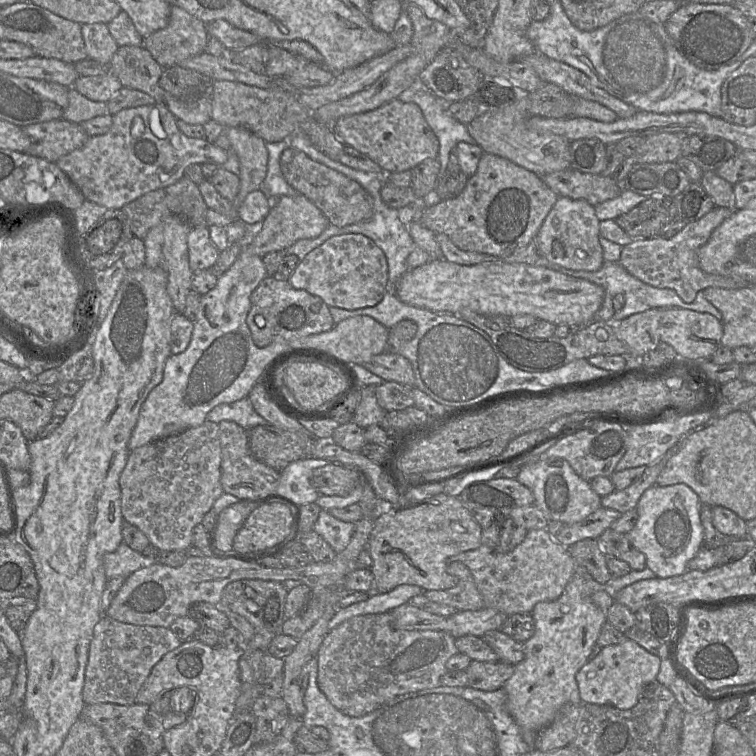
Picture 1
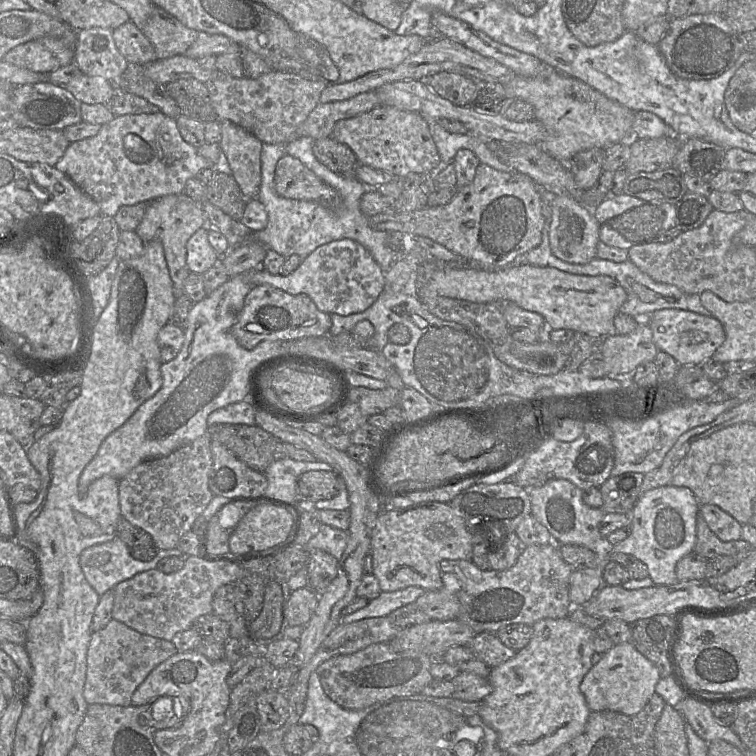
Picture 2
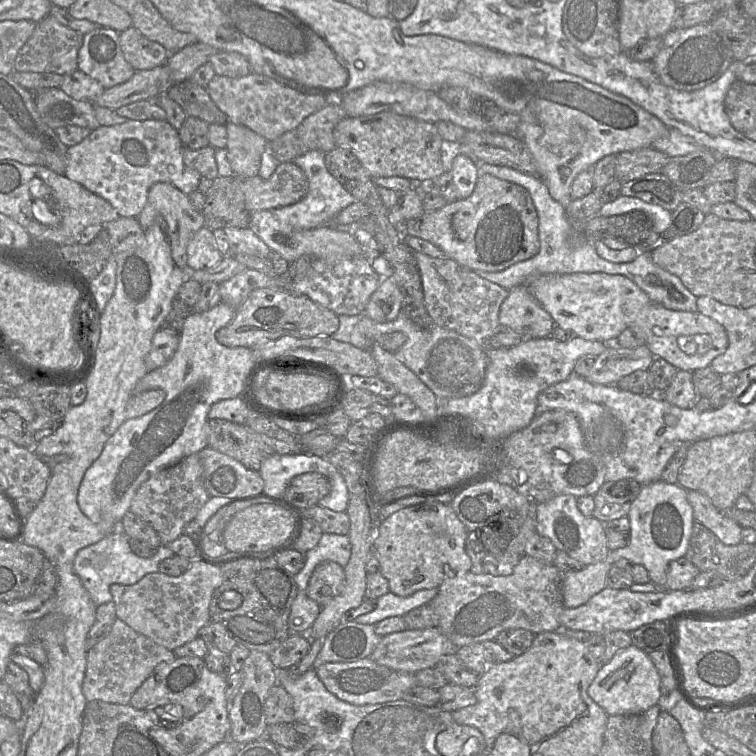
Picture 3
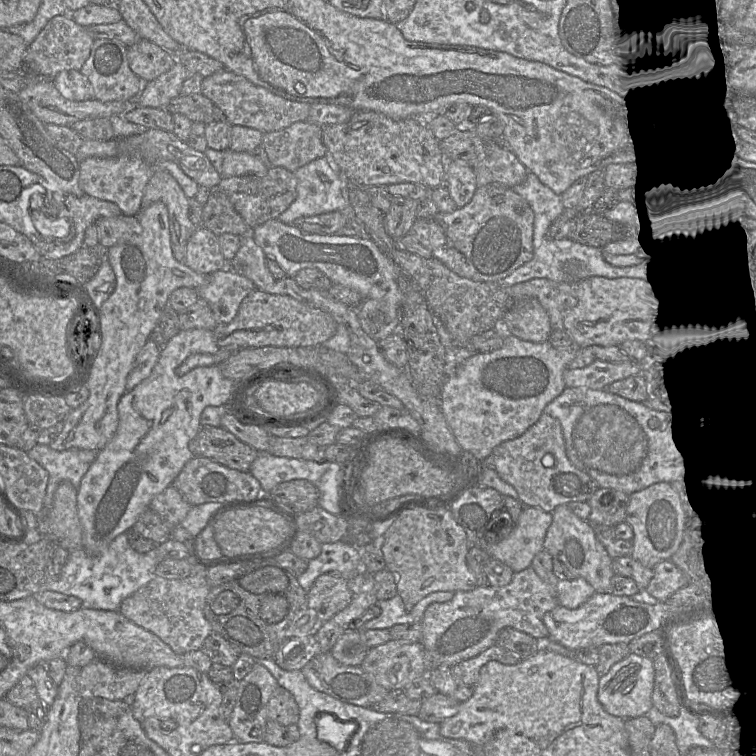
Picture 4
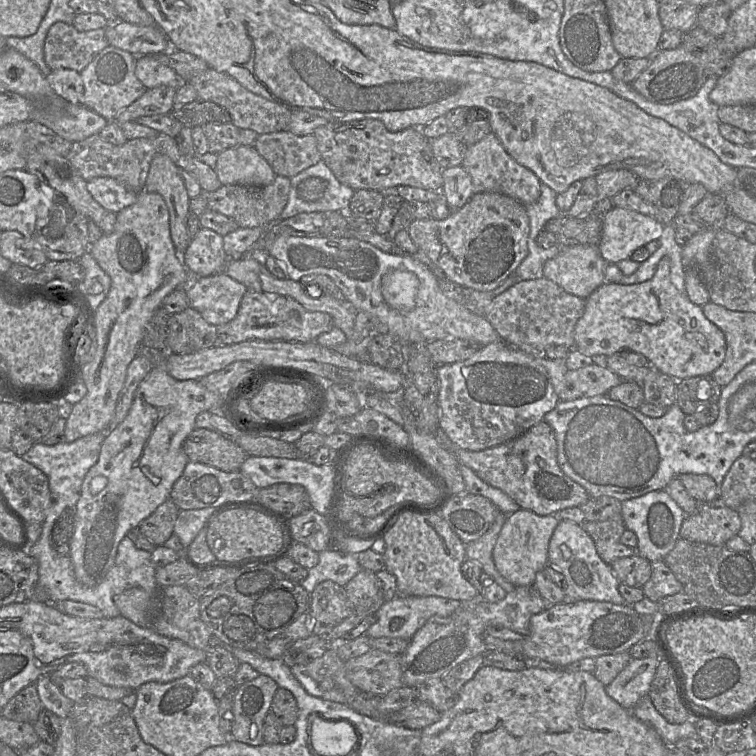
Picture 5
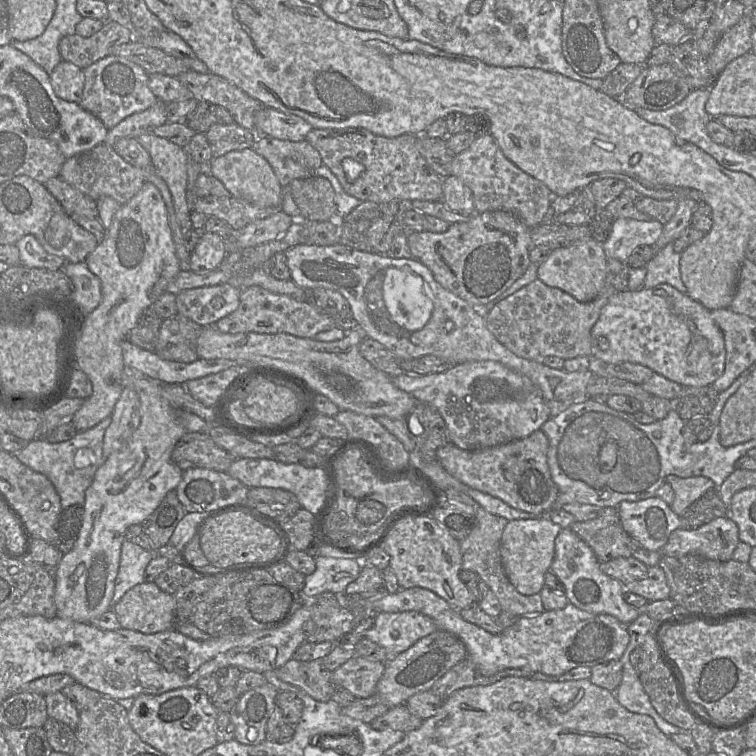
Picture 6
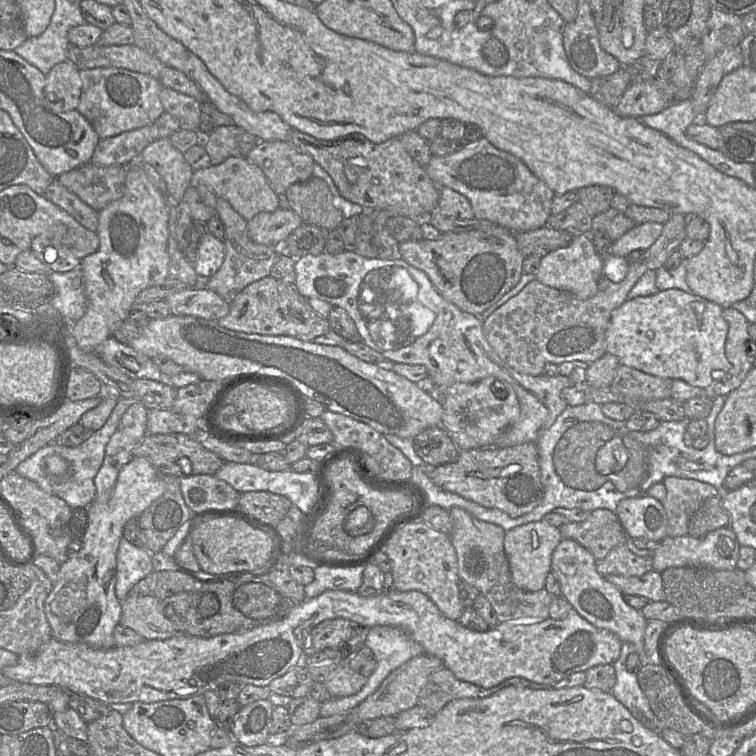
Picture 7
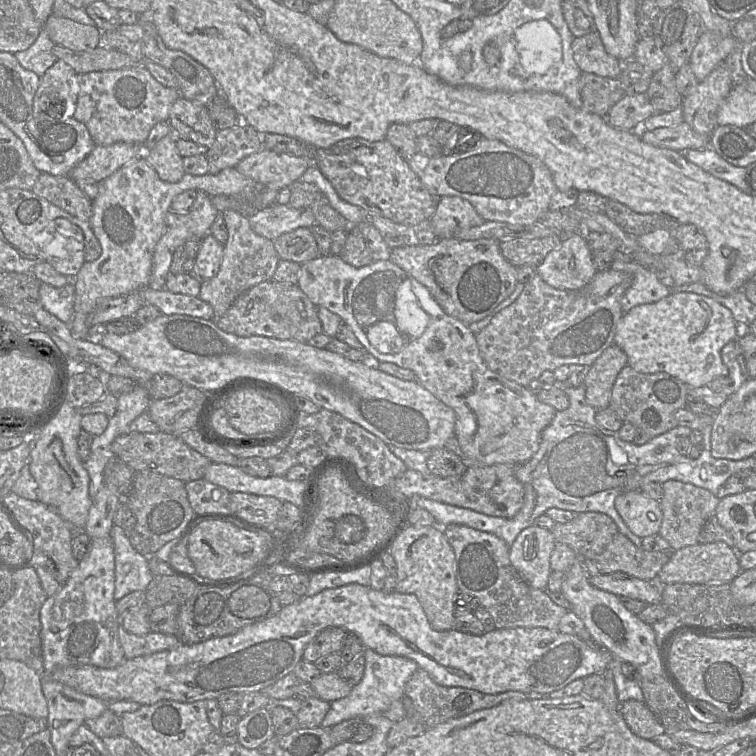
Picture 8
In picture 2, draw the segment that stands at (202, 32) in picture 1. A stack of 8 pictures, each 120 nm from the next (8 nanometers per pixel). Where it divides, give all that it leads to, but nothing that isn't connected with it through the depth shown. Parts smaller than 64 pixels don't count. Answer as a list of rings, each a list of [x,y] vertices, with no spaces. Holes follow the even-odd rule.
[[[154,6],[142,29],[155,49],[157,60],[184,55],[198,36],[163,8]]]

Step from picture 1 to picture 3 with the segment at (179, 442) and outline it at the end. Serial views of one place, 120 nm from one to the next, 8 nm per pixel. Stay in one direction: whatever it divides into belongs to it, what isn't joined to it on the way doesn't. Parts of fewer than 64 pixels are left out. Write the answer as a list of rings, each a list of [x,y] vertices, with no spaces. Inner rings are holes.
[[[194,453],[144,481],[132,498],[129,511],[149,524],[158,534],[162,544],[166,545],[183,534],[185,526],[194,520],[210,497],[203,481],[200,456]]]

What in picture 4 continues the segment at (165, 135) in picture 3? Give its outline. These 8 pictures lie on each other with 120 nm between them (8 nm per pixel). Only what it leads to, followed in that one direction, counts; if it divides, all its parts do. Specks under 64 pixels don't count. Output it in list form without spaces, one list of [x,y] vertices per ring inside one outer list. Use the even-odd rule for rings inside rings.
[[[118,156],[113,158],[89,157],[79,163],[79,184],[85,194],[115,203],[125,216],[136,216],[141,210],[144,189],[155,170],[166,170],[181,186],[188,198],[194,198],[199,185],[186,175],[176,163],[163,161],[159,164],[149,165],[141,158],[135,156]]]

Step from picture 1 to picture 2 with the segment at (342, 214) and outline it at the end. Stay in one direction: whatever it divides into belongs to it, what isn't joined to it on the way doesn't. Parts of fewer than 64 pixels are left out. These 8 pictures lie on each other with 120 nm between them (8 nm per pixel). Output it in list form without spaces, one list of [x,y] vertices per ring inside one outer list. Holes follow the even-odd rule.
[[[288,154],[276,164],[274,186],[276,193],[283,198],[316,202],[333,214],[343,210],[344,202],[339,192]]]

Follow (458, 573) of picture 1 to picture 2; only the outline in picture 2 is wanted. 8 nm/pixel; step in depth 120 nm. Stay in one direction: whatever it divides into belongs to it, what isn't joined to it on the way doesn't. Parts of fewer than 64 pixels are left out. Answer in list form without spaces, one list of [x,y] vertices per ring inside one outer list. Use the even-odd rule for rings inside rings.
[[[451,572],[442,573],[442,581],[442,588],[425,591],[415,603],[431,620],[449,621],[456,619],[460,611],[458,593],[461,584],[458,577]]]

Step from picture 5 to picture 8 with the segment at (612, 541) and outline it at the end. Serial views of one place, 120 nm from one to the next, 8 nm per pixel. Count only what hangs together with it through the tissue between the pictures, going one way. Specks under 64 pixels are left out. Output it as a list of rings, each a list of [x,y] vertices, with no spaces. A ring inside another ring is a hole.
[[[599,512],[577,513],[568,523],[557,523],[551,529],[556,543],[572,548],[578,556],[593,560],[613,540],[618,528],[606,514]]]

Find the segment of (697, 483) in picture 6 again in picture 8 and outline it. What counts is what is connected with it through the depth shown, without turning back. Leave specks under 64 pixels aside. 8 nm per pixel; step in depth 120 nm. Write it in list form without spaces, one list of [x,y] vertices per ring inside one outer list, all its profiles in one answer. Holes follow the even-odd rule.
[[[669,480],[661,485],[664,495],[659,501],[662,511],[659,535],[669,543],[674,551],[696,545],[702,527],[711,516],[715,516],[715,510],[720,500],[708,490],[690,483]]]

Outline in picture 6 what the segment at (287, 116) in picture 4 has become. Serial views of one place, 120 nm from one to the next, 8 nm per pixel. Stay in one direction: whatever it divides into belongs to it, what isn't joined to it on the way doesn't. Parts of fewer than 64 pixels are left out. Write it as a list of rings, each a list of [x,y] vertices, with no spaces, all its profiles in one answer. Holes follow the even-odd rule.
[[[189,70],[177,78],[192,92],[197,102],[209,102],[223,107],[229,111],[236,124],[254,131],[255,113],[264,107],[259,100],[213,73],[202,74]]]

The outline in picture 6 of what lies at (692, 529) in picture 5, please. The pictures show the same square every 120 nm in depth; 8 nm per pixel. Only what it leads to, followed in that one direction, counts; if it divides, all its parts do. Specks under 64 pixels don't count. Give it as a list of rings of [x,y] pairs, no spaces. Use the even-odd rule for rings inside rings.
[[[729,517],[717,518],[696,530],[676,529],[660,550],[662,556],[697,555],[709,560],[725,562],[732,559],[737,547],[739,530]]]

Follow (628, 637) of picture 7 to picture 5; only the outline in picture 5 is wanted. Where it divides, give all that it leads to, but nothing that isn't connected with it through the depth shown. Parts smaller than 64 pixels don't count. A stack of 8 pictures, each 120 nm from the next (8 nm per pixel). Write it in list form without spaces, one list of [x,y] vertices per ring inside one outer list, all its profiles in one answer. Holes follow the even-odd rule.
[[[569,520],[559,521],[549,542],[547,565],[552,565],[563,573],[567,581],[565,591],[573,601],[593,600],[616,605],[626,604],[619,593],[620,583],[617,577],[610,565],[600,558],[592,538],[580,524]]]

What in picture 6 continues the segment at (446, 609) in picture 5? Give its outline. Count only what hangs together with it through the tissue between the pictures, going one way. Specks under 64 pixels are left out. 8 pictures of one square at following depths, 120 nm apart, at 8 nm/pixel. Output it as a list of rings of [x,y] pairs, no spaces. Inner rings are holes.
[[[417,611],[380,612],[374,615],[374,624],[365,638],[380,645],[386,651],[387,661],[391,661],[435,630],[433,619]]]

